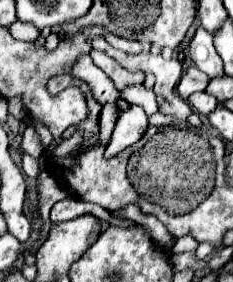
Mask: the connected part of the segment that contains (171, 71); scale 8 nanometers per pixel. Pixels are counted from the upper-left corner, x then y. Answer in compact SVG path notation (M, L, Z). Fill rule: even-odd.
M95 36L91 40L91 46L95 50L105 52L107 56L115 58L123 68L127 70L143 70L143 72L153 72L157 82L153 86L155 94L157 94L157 104L159 110L177 118L177 120L187 120L187 116L193 112L191 106L187 104L187 100L183 100L177 94L177 84L183 72L183 66L179 60L163 60L161 56L151 56L151 54L125 54L119 50L113 50L113 46L109 46L105 42L105 38Z

